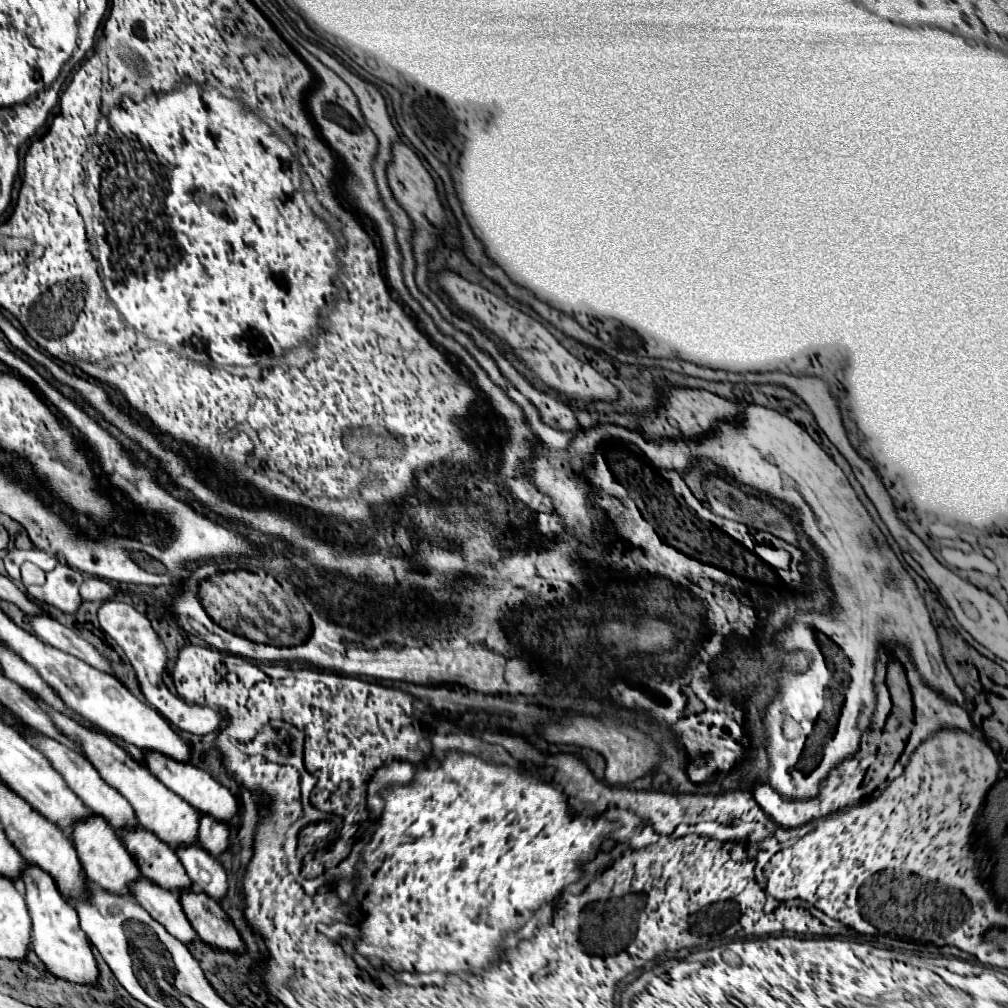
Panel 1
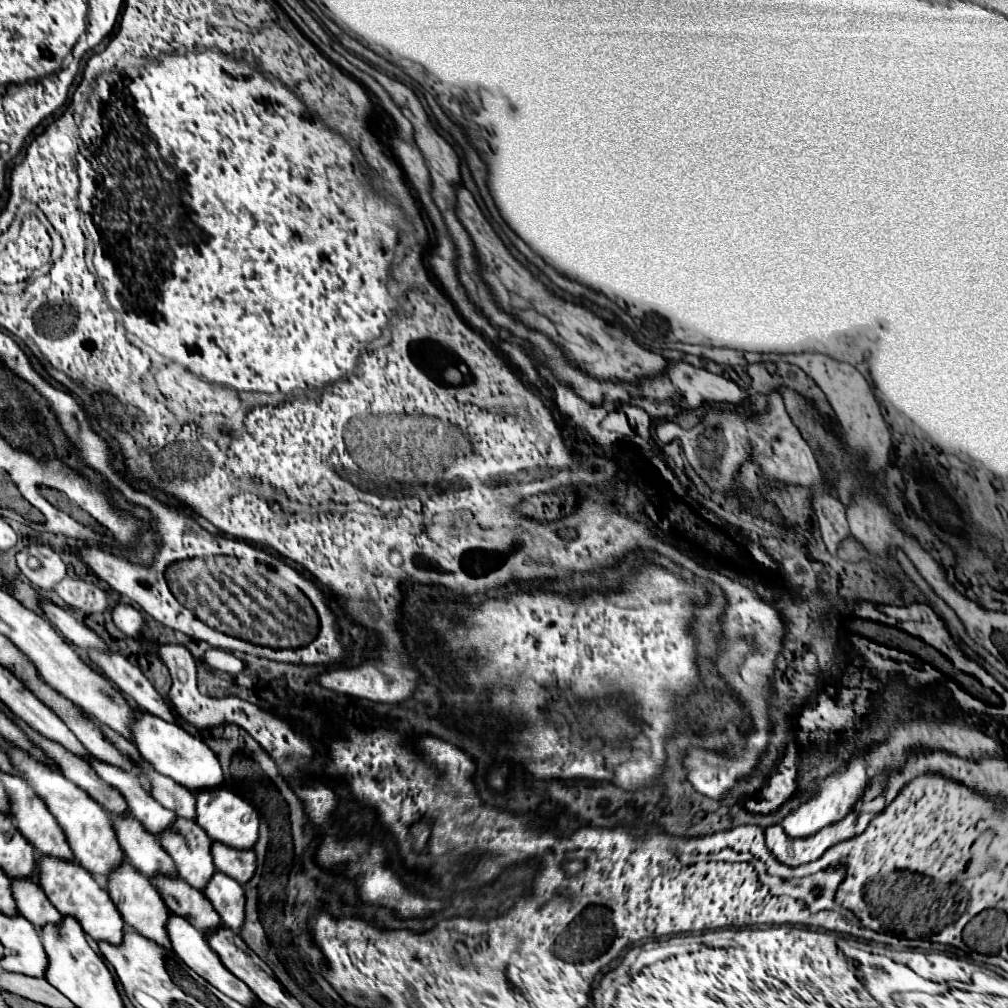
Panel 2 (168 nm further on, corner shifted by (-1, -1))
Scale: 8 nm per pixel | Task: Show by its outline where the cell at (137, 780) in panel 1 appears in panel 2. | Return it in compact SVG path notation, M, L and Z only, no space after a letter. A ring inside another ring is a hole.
M177 817L177 833L161 833L161 847L173 857L181 877L203 891L211 879L215 865L211 859L211 841L197 821Z

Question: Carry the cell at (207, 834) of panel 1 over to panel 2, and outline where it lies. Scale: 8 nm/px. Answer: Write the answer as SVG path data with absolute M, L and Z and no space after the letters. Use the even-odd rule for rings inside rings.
M219 841L211 843L211 855L215 861L215 867L219 871L223 871L225 875L233 877L235 881L239 881L241 885L245 885L249 881L249 877L253 877L255 873L255 853L253 849L241 851L241 849L233 849L229 845L221 845Z

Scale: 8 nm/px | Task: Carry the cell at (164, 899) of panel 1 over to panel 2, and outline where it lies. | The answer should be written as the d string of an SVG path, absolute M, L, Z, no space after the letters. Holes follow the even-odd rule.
M169 913L169 921L167 921L167 933L169 933L169 941L171 947L175 951L175 955L195 973L199 973L201 977L205 977L209 983L213 983L219 991L223 991L227 997L239 1001L245 1007L253 1007L255 1005L255 995L253 991L241 981L237 979L233 973L229 973L225 969L225 965L219 961L217 953L213 953L213 949L207 945L207 939L201 931L197 931L193 925L189 925L189 921L185 921L185 917L177 917L177 913Z

